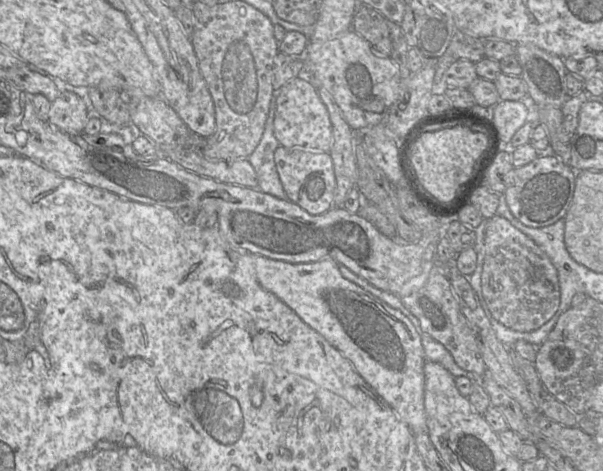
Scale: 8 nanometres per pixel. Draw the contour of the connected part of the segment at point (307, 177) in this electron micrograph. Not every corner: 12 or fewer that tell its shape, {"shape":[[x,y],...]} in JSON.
{"shape":[[279,146],[287,199],[311,215],[332,208],[329,153]]}

